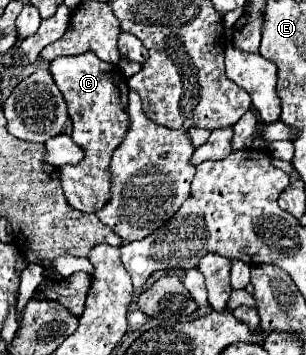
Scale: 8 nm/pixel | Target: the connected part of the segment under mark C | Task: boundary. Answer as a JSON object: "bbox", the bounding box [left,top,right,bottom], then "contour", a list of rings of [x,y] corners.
{"bbox":[49,53,129,213],"contour":[[[95,53],[59,57],[49,65],[49,71],[69,105],[69,117],[73,123],[71,137],[77,145],[85,149],[85,159],[79,165],[65,165],[59,169],[63,191],[69,205],[79,211],[93,213],[101,209],[109,199],[109,159],[113,149],[125,137],[125,129],[129,127],[127,77],[119,75],[121,69],[117,65],[97,59]]]}

